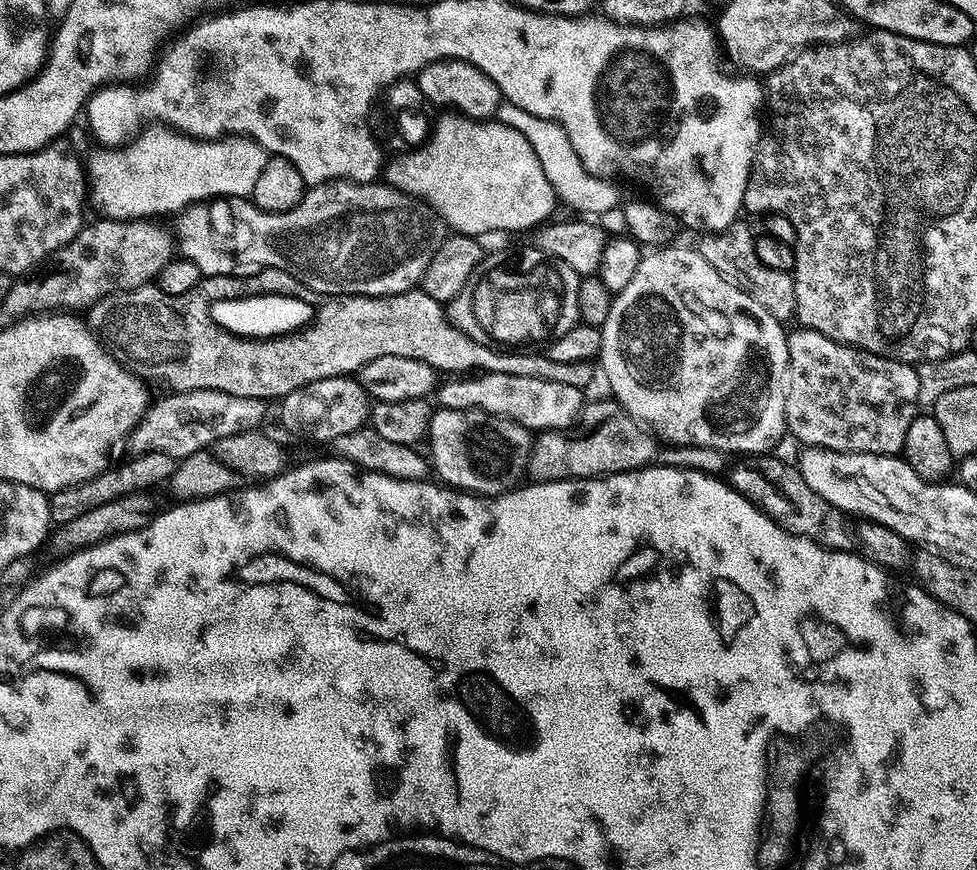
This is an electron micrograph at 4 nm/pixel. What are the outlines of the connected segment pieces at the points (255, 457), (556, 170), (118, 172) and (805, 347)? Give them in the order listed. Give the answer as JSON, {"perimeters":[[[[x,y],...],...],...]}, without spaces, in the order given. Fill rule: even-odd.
{"perimeters":[[[[264,430],[240,432],[237,436],[216,441],[214,448],[198,450],[177,463],[170,481],[170,489],[177,501],[205,500],[233,490],[251,488],[272,480],[286,468],[283,446],[274,437],[267,436]]],[[[502,102],[498,106],[495,119],[501,120],[506,126],[514,126],[530,146],[534,146],[534,154],[538,154],[538,162],[542,162],[542,170],[546,173],[546,182],[554,190],[557,201],[568,208],[573,208],[573,213],[583,214],[588,218],[600,218],[607,212],[612,212],[621,203],[620,192],[611,180],[602,180],[599,176],[591,176],[582,166],[578,154],[574,154],[574,146],[570,146],[570,138],[560,124],[550,120],[543,120],[518,106]],[[620,200],[620,201],[619,201]]],[[[152,122],[147,126],[141,127],[127,142],[119,146],[100,146],[97,152],[92,152],[86,156],[86,200],[92,208],[105,220],[143,220],[145,218],[156,218],[158,214],[172,212],[179,213],[188,207],[189,204],[199,204],[217,198],[231,198],[234,196],[251,197],[254,186],[258,178],[262,175],[262,170],[266,170],[266,162],[270,159],[270,154],[257,140],[251,140],[248,136],[233,136],[231,134],[215,139],[201,139],[195,136],[188,136],[185,132],[177,131],[175,128],[163,123]]],[[[813,328],[794,330],[787,340],[790,390],[786,394],[786,422],[790,436],[801,440],[801,445],[835,452],[903,453],[906,430],[918,415],[917,369],[840,343]]]]}

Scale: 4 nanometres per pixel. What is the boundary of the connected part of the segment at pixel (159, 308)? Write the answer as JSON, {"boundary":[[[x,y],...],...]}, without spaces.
{"boundary":[[[145,286],[129,292],[115,292],[102,298],[97,304],[92,305],[86,320],[101,337],[117,344],[117,353],[136,351],[137,362],[144,368],[152,368],[158,379],[169,384],[169,389],[178,392],[218,390],[222,394],[234,394],[238,398],[258,398],[265,402],[279,401],[286,394],[322,378],[357,373],[362,366],[366,366],[366,362],[374,362],[374,358],[386,358],[386,354],[418,358],[440,374],[472,374],[477,370],[481,373],[501,372],[526,378],[546,378],[546,382],[562,382],[566,386],[574,386],[581,390],[587,389],[587,384],[598,376],[597,369],[587,360],[554,362],[554,358],[541,353],[539,356],[536,353],[539,351],[536,350],[524,350],[513,355],[508,350],[497,351],[482,346],[474,342],[474,338],[466,338],[462,330],[455,328],[448,319],[445,305],[430,298],[430,294],[422,290],[403,292],[397,296],[354,296],[354,334],[312,334],[302,337],[300,342],[293,339],[252,339],[236,336],[211,320],[210,309],[204,312],[204,306],[208,302],[200,304],[200,296],[175,296],[166,294],[155,286]]]}

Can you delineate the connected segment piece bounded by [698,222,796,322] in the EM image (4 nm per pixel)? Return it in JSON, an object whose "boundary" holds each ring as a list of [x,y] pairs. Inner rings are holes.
{"boundary":[[[742,222],[732,223],[721,232],[709,232],[699,237],[698,251],[710,266],[714,266],[721,274],[737,281],[744,291],[748,292],[774,318],[781,322],[791,321],[796,315],[796,299],[794,298],[794,282],[791,272],[767,268],[756,253],[756,236]]]}

